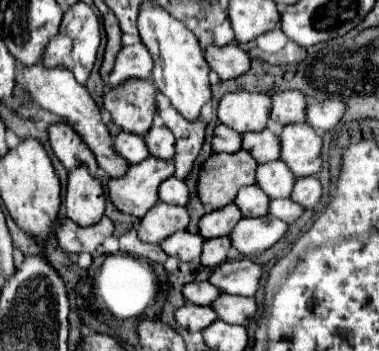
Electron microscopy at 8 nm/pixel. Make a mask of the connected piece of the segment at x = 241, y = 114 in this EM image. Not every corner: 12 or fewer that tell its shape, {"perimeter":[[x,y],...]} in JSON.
{"perimeter":[[224,94],[218,120],[238,134],[266,128],[270,98]]}

